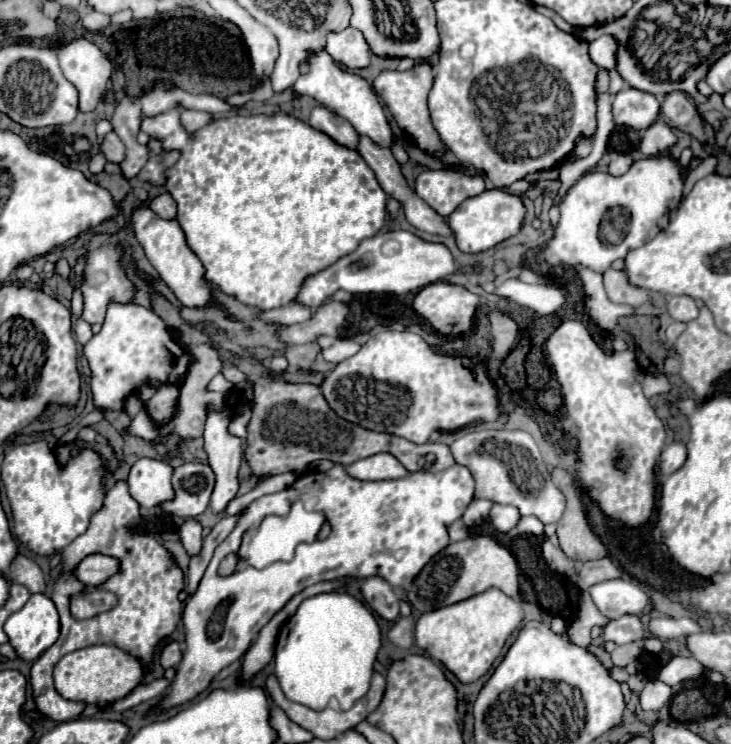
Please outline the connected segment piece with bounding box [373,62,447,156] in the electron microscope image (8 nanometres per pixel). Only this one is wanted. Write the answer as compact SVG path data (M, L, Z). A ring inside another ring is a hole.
M417 62L411 70L405 70L405 72L385 70L373 82L375 92L387 104L387 108L393 114L399 128L405 130L421 150L425 150L433 156L443 156L447 152L447 146L431 122L431 114L429 114L429 106L427 106L427 94L431 90L431 86L433 86L433 66L429 62Z

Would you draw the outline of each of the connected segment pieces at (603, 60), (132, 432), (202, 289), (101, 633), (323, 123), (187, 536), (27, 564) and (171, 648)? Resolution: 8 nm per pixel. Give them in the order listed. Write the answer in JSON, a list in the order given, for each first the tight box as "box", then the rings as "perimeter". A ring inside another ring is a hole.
[{"box":[589,34,619,70],"perimeter":[[[605,34],[589,44],[589,54],[597,66],[613,70],[617,66],[617,48],[619,48],[619,42],[615,40],[615,36]]]},{"box":[125,408,159,440],"perimeter":[[[143,408],[137,416],[131,418],[131,422],[129,422],[129,426],[125,428],[125,432],[127,432],[129,436],[139,436],[139,438],[143,438],[143,440],[153,440],[153,438],[157,438],[159,428],[157,428],[157,424],[149,418],[147,410]]]},{"box":[131,204,211,308],"perimeter":[[[141,204],[131,214],[131,226],[135,232],[137,242],[143,246],[147,260],[153,264],[153,268],[159,272],[161,280],[175,292],[181,304],[197,308],[205,306],[211,298],[211,286],[203,280],[203,264],[199,258],[191,252],[191,248],[185,242],[185,234],[177,220],[167,220],[155,214],[149,206]]]},{"box":[29,480,183,722],"perimeter":[[[117,480],[115,486],[107,490],[103,506],[93,514],[87,532],[81,534],[79,538],[75,538],[61,552],[63,572],[57,578],[55,592],[51,596],[51,600],[57,606],[57,612],[59,612],[61,632],[59,632],[57,642],[53,646],[49,646],[33,662],[31,678],[29,678],[37,710],[53,722],[65,722],[65,720],[77,718],[81,714],[81,710],[85,708],[83,702],[69,702],[55,692],[51,672],[61,656],[65,656],[77,648],[91,646],[91,644],[115,644],[115,646],[123,648],[125,652],[131,652],[133,656],[137,656],[143,662],[143,666],[149,666],[151,654],[157,650],[159,642],[163,638],[167,638],[175,630],[177,622],[181,620],[183,602],[179,600],[179,592],[183,590],[183,572],[175,564],[173,556],[155,538],[131,534],[131,528],[137,520],[139,520],[139,504],[129,494],[127,482]],[[91,552],[103,552],[103,554],[109,554],[109,556],[115,556],[121,560],[119,576],[111,576],[111,580],[107,580],[107,584],[99,586],[103,590],[117,594],[119,604],[113,610],[99,614],[91,620],[75,620],[69,614],[69,596],[81,592],[85,586],[79,584],[79,580],[75,580],[73,568],[75,568],[75,564],[79,564],[79,560],[83,560],[83,556],[87,556]]]},{"box":[309,106,359,150],"perimeter":[[[325,106],[313,108],[309,124],[313,128],[325,132],[329,138],[333,138],[337,144],[341,144],[349,150],[357,150],[357,146],[359,146],[359,134],[355,132],[355,128]]]},{"box":[177,518,203,556],"perimeter":[[[189,518],[189,520],[183,520],[179,526],[177,526],[177,532],[179,532],[179,538],[185,546],[185,550],[193,556],[195,552],[199,552],[199,544],[203,540],[201,536],[201,524],[195,520],[195,518]]]},{"box":[9,556,51,594],"perimeter":[[[17,556],[17,560],[13,562],[11,570],[9,570],[9,578],[25,584],[31,592],[39,592],[39,594],[51,594],[45,580],[43,580],[43,572],[41,568],[29,560],[27,556]]]},{"box":[159,642,181,668],"perimeter":[[[167,642],[159,652],[159,664],[163,668],[173,668],[181,660],[181,648],[177,642]]]}]

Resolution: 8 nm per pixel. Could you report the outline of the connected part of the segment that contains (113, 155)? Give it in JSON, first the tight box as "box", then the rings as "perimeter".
{"box":[103,132,125,166],"perimeter":[[[109,132],[105,136],[103,152],[105,152],[105,158],[115,166],[121,166],[121,162],[125,160],[125,144],[119,140],[119,136],[115,132]]]}

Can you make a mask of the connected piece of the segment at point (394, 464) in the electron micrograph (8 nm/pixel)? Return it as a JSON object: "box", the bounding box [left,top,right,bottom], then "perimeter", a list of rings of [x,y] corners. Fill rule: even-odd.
{"box":[347,452,409,480],"perimeter":[[[379,452],[375,456],[367,456],[363,460],[349,464],[347,474],[357,480],[387,480],[387,478],[395,480],[395,478],[407,476],[409,472],[395,456],[387,452]]]}

